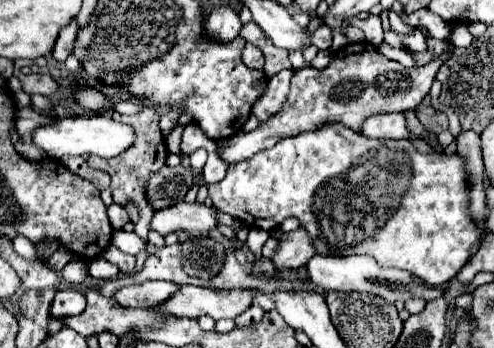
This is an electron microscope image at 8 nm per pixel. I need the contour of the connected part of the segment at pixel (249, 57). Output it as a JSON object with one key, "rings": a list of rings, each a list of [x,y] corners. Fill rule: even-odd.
{"rings":[[[246,43],[244,47],[244,53],[242,53],[242,61],[246,67],[250,69],[264,69],[264,55],[260,49],[256,49],[254,45]]]}

